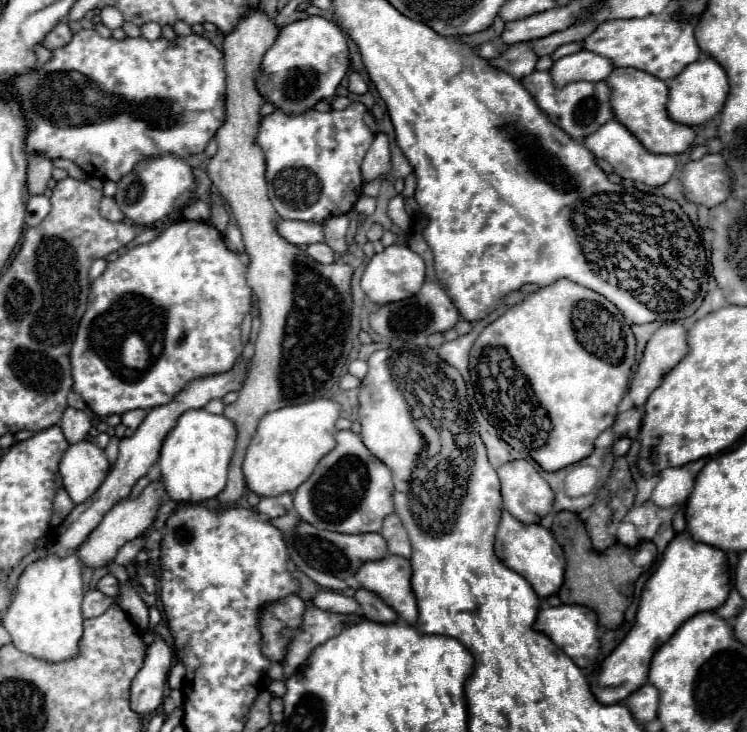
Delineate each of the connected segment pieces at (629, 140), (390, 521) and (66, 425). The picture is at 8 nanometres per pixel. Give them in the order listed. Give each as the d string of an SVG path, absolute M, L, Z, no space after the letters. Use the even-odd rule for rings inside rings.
M615 118L609 120L609 124L603 124L597 132L593 132L591 136L585 138L585 146L597 156L603 158L611 164L613 172L619 174L625 180L635 180L635 182L643 182L651 188L663 186L671 180L675 168L677 168L677 160L675 156L665 156L665 154L651 154L647 152L641 142L623 126L619 124Z
M389 514L383 520L383 528L381 528L381 536L385 536L387 546L389 546L389 554L397 554L397 556L411 556L411 542L409 536L399 520L397 514Z
M67 408L61 418L61 430L69 444L77 444L87 438L87 434L91 430L91 420L83 410Z

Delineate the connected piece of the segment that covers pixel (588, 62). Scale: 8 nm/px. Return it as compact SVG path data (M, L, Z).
M581 50L571 56L559 58L553 64L553 68L549 70L549 74L553 78L553 84L557 88L563 88L563 86L577 82L577 80L585 80L585 82L595 84L597 80L605 80L611 74L611 70L613 70L611 60L607 60L599 54Z

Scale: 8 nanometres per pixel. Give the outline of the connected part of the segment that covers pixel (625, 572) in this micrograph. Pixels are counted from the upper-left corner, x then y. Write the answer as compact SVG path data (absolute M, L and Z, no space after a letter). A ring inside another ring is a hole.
M559 512L553 520L551 530L553 530L557 542L563 546L565 560L577 562L565 570L565 582L558 592L559 600L562 604L583 604L583 606L591 608L597 614L599 626L603 626L607 630L615 630L623 622L623 614L629 606L627 596L621 594L619 582L635 582L641 574L641 568L635 566L631 560L631 556L633 556L633 552L629 552L631 548L611 546L605 552L595 554L595 550L589 544L589 536L583 528L583 522L573 512Z

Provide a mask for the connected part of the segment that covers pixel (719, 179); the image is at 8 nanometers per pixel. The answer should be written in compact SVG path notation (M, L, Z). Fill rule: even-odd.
M705 154L697 162L687 162L675 178L685 188L687 202L713 208L729 196L729 170L721 154Z

